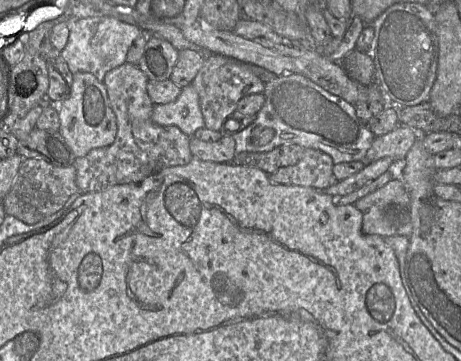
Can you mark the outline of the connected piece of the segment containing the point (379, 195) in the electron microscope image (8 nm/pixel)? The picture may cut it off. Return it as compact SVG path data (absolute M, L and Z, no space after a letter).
M399 177L354 205L363 215L363 233L382 237L411 235L410 211L405 214L410 207L410 197Z

